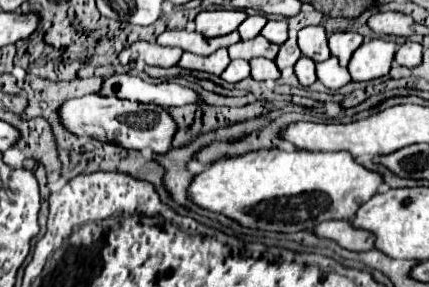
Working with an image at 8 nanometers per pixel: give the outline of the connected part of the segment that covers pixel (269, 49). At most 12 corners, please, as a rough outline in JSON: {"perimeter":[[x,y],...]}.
{"perimeter":[[257,35],[229,47],[231,59],[275,59],[279,45]]}

